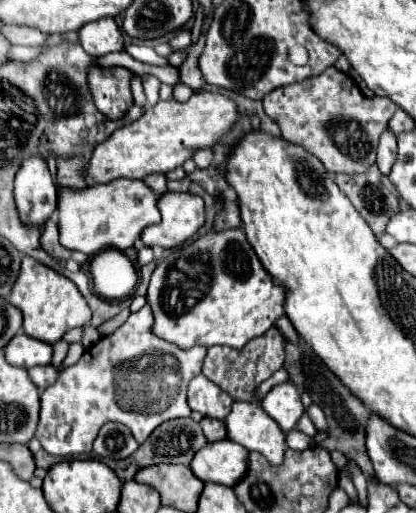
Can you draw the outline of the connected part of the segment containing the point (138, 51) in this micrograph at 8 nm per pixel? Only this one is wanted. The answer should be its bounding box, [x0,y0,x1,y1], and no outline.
[125,45,169,65]

